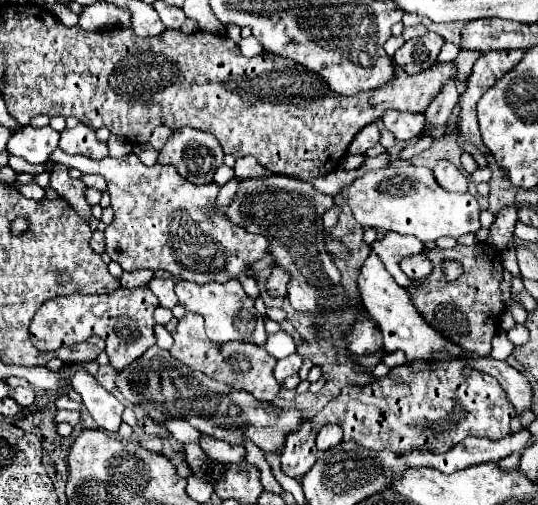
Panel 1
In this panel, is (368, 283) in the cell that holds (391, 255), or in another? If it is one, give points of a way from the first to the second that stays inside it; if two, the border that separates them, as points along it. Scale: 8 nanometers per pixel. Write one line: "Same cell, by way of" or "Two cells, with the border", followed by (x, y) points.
Two cells, with the border (372, 249), (377, 255), (380, 255), (387, 271), (396, 279), (400, 287), (408, 289)

